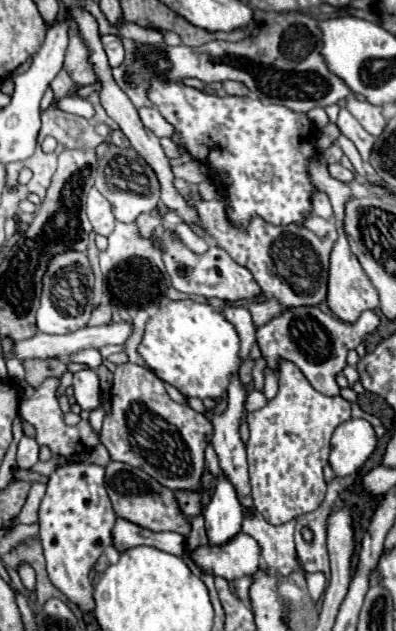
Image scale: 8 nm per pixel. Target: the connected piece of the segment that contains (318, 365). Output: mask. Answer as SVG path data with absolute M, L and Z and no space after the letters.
M305 306L283 312L279 318L273 318L267 326L261 326L257 330L257 344L261 350L261 356L267 362L267 368L279 374L279 364L283 360L293 362L309 380L309 384L325 394L325 396L339 396L341 388L337 384L337 374L343 372L347 366L347 352L355 348L367 334L371 334L379 324L379 318L375 312L363 312L359 320L351 324L343 324L331 316L327 316L323 310Z

